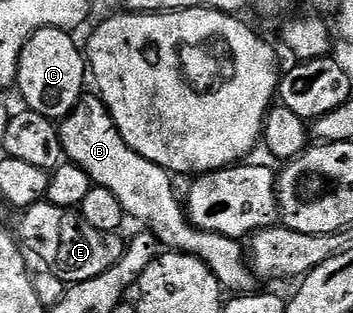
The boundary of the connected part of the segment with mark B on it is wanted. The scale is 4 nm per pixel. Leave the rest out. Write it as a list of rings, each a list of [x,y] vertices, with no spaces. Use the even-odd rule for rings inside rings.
[[[83,95],[77,106],[60,121],[58,133],[62,139],[65,159],[80,166],[80,170],[88,174],[91,185],[112,190],[123,213],[129,219],[131,216],[132,219],[139,220],[142,226],[153,232],[163,249],[187,252],[200,258],[208,266],[208,270],[216,274],[223,289],[231,293],[245,294],[255,291],[256,276],[251,265],[244,259],[243,245],[218,232],[205,232],[191,224],[183,201],[180,196],[178,200],[178,192],[174,189],[175,177],[166,169],[148,162],[148,158],[136,154],[136,150],[132,150],[128,142],[124,142],[101,96]]]

